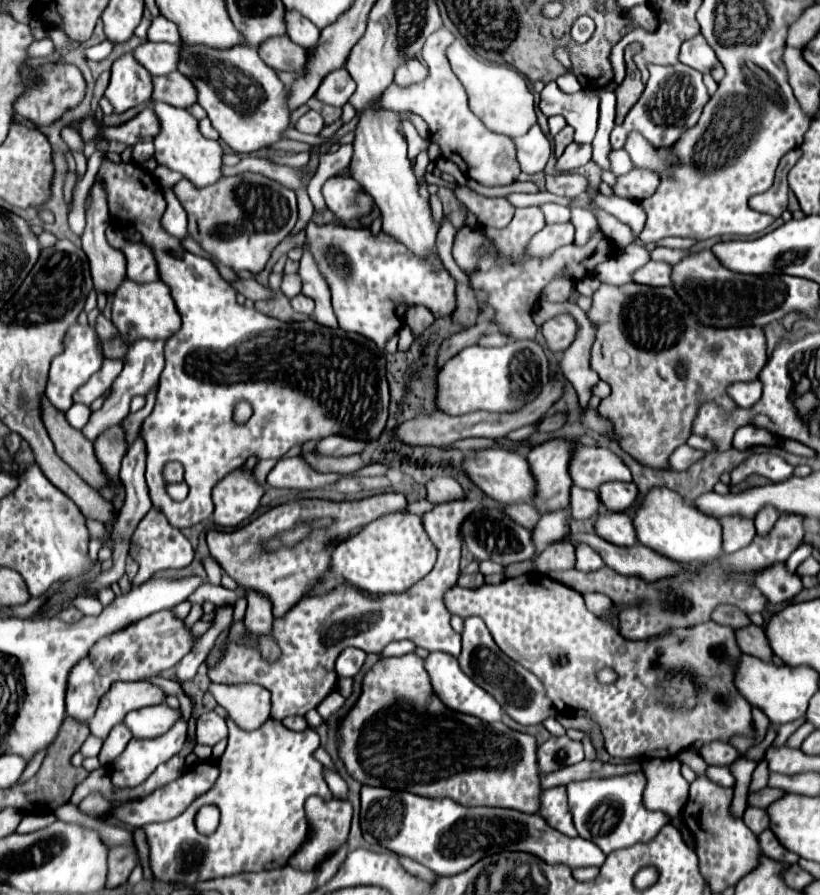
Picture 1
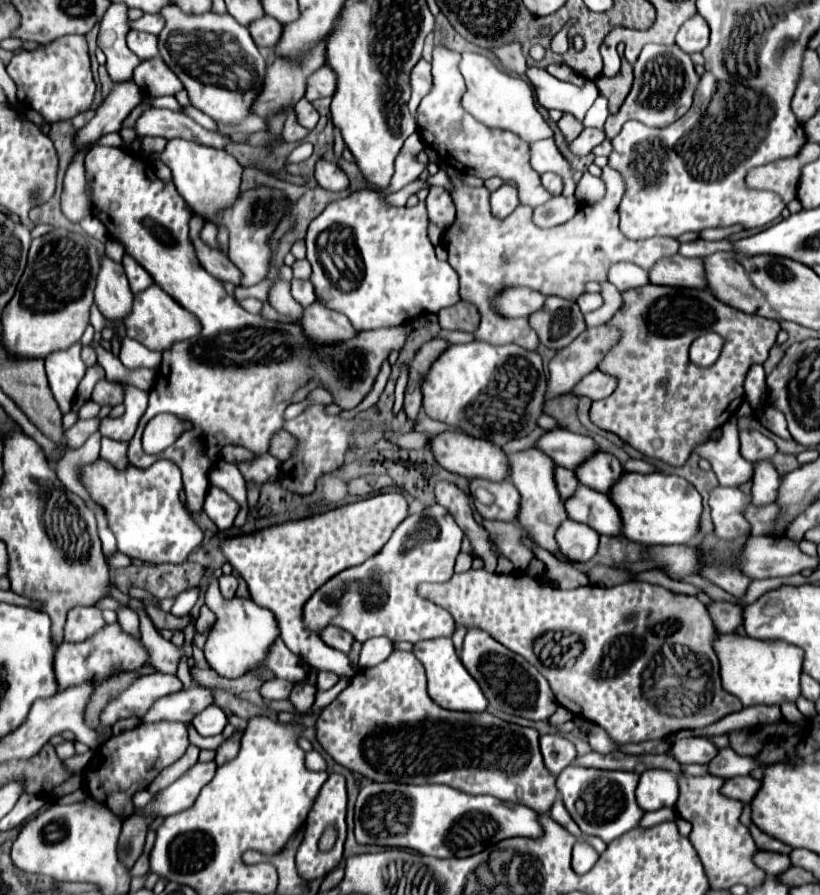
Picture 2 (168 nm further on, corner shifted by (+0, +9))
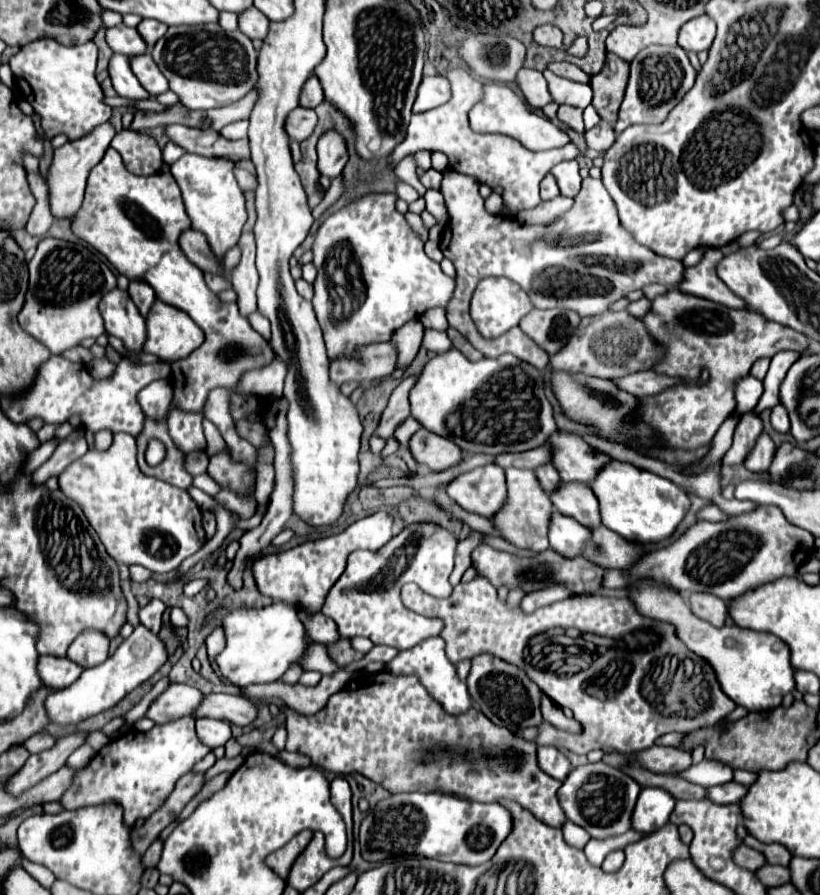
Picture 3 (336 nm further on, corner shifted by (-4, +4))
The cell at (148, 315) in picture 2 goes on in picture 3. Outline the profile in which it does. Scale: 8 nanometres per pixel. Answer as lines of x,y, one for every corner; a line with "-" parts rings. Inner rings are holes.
163,301
151,307
147,315
145,353
153,353
163,361
177,361
193,353
203,339
203,331
181,309

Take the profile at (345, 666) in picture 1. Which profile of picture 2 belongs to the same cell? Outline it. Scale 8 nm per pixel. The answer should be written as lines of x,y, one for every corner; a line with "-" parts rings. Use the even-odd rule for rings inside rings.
327,626
327,628
321,632
321,640
323,640
327,646
331,646
331,648
343,652
343,654
349,654
349,652
351,652
351,646
353,646
351,634
347,634
345,630
339,630
339,628
335,628
335,626

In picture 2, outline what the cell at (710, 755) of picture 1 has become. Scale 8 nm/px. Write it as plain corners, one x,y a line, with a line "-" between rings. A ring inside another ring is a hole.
685,738
671,746
671,754
681,764
709,764
717,752
719,748
709,738

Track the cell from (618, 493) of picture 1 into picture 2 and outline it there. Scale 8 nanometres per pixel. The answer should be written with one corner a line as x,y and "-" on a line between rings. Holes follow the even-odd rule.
597,452
591,458
591,462
583,462
583,466
579,466
575,474
581,484
585,484
597,492
609,494
613,484
623,476
623,468
615,456
611,456
607,452

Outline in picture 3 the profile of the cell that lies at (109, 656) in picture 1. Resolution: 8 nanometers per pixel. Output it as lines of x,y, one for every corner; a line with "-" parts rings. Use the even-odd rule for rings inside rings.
39,655
39,675
43,679
43,685
65,689
81,675
81,667
67,657
51,657
51,655

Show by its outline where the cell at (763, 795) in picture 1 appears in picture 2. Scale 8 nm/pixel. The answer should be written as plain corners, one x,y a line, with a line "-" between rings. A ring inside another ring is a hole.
735,776
735,778
729,778
721,790
727,798
749,804
755,798
755,794
759,792
759,788
761,788
759,780
755,780
751,776

